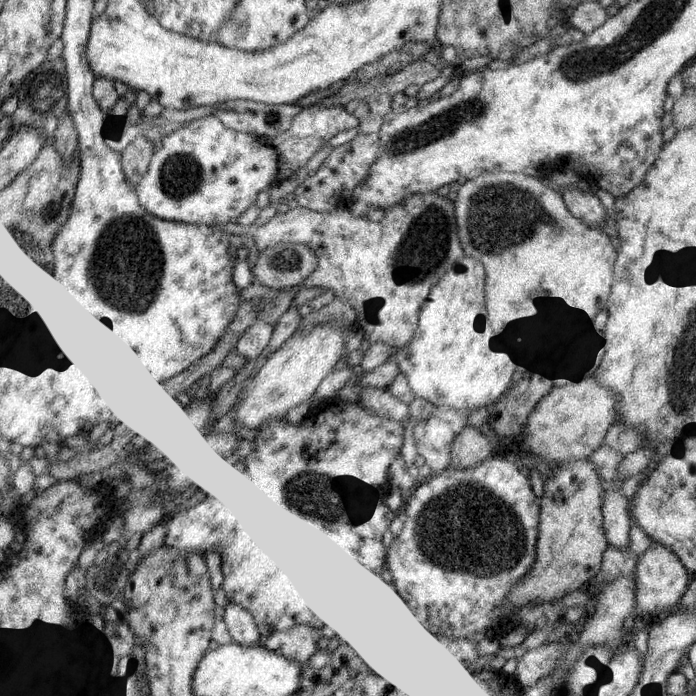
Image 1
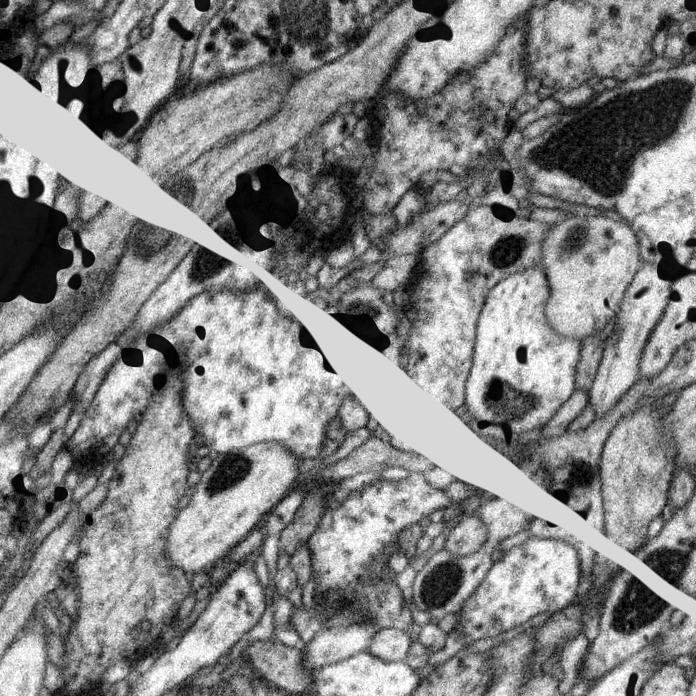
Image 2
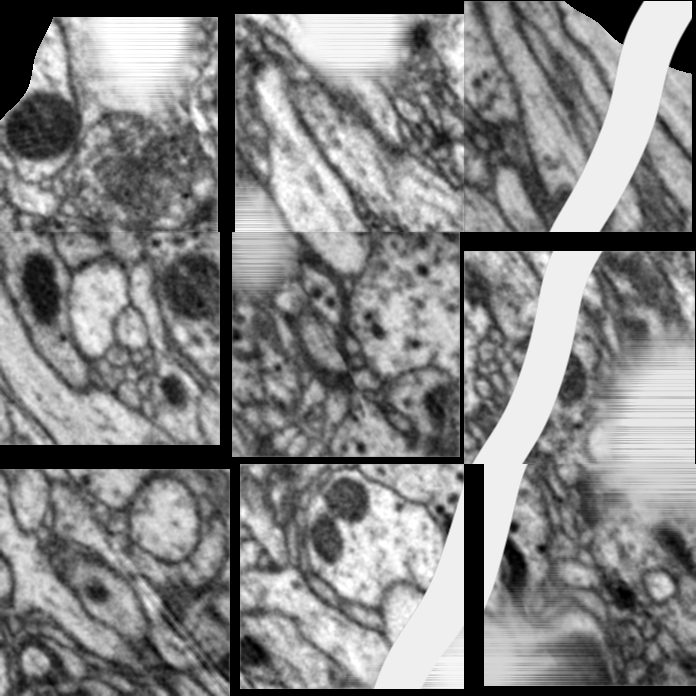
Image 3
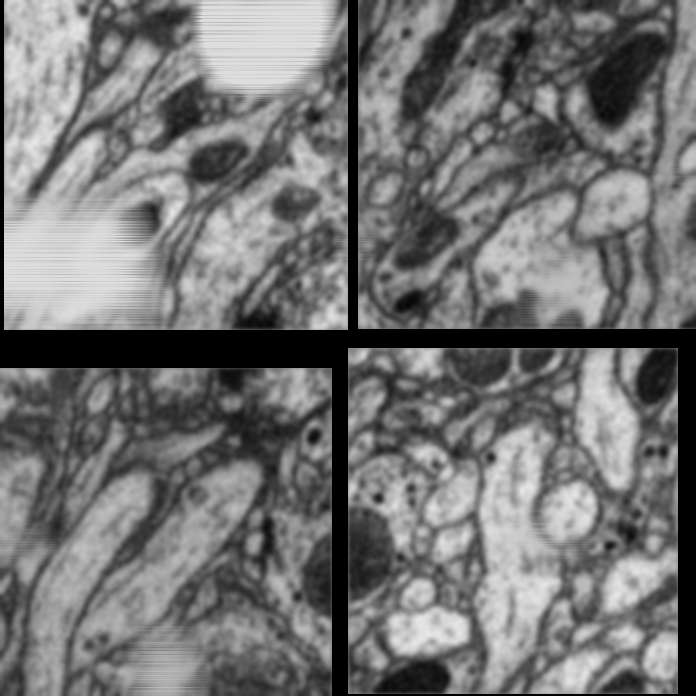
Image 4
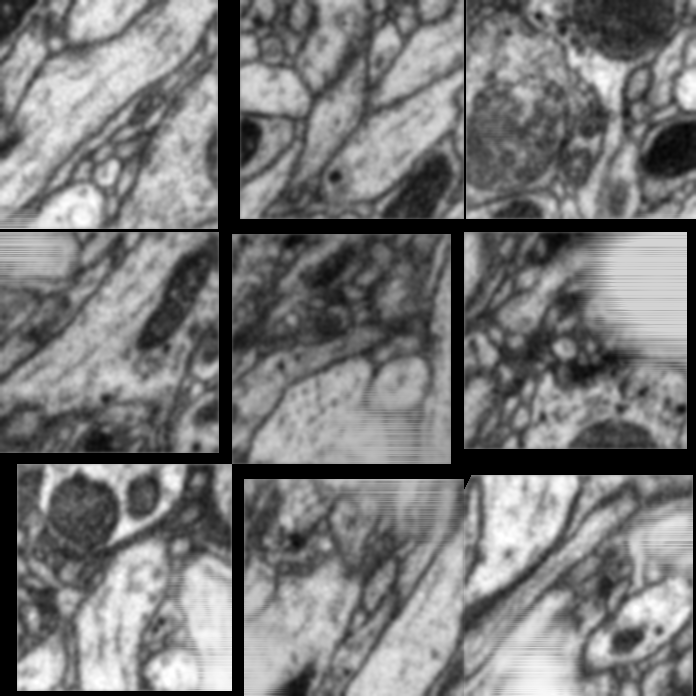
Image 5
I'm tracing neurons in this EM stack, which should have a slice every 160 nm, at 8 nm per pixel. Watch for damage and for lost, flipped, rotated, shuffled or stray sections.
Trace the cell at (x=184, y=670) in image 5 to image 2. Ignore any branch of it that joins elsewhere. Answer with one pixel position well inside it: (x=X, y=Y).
(x=540, y=575)

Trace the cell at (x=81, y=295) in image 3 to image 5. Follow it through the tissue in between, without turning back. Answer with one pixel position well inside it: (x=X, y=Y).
(x=254, y=88)

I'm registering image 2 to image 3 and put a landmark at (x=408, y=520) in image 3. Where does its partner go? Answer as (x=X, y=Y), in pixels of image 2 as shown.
(x=496, y=317)

